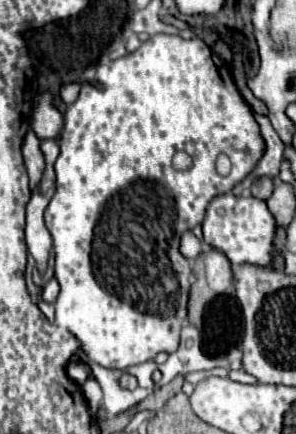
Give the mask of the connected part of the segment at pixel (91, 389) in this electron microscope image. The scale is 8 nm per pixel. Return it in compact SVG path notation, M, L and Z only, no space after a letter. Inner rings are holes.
M88 377L84 381L84 385L82 385L82 391L84 391L84 397L86 397L88 405L90 405L90 411L96 413L98 407L100 407L100 403L102 403L102 389L100 389L98 381L94 377Z

